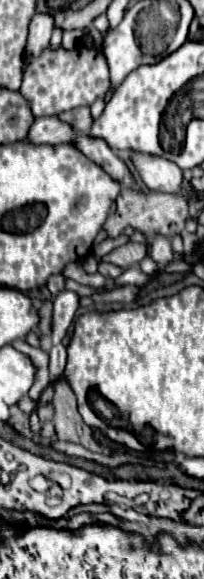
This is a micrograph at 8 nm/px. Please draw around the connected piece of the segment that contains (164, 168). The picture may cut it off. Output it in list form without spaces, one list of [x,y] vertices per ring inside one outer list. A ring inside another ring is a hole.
[[[130,151],[130,159],[140,173],[140,179],[150,191],[164,191],[164,193],[174,193],[180,191],[184,185],[182,171],[176,163],[156,157],[156,155],[146,155],[140,151]]]

